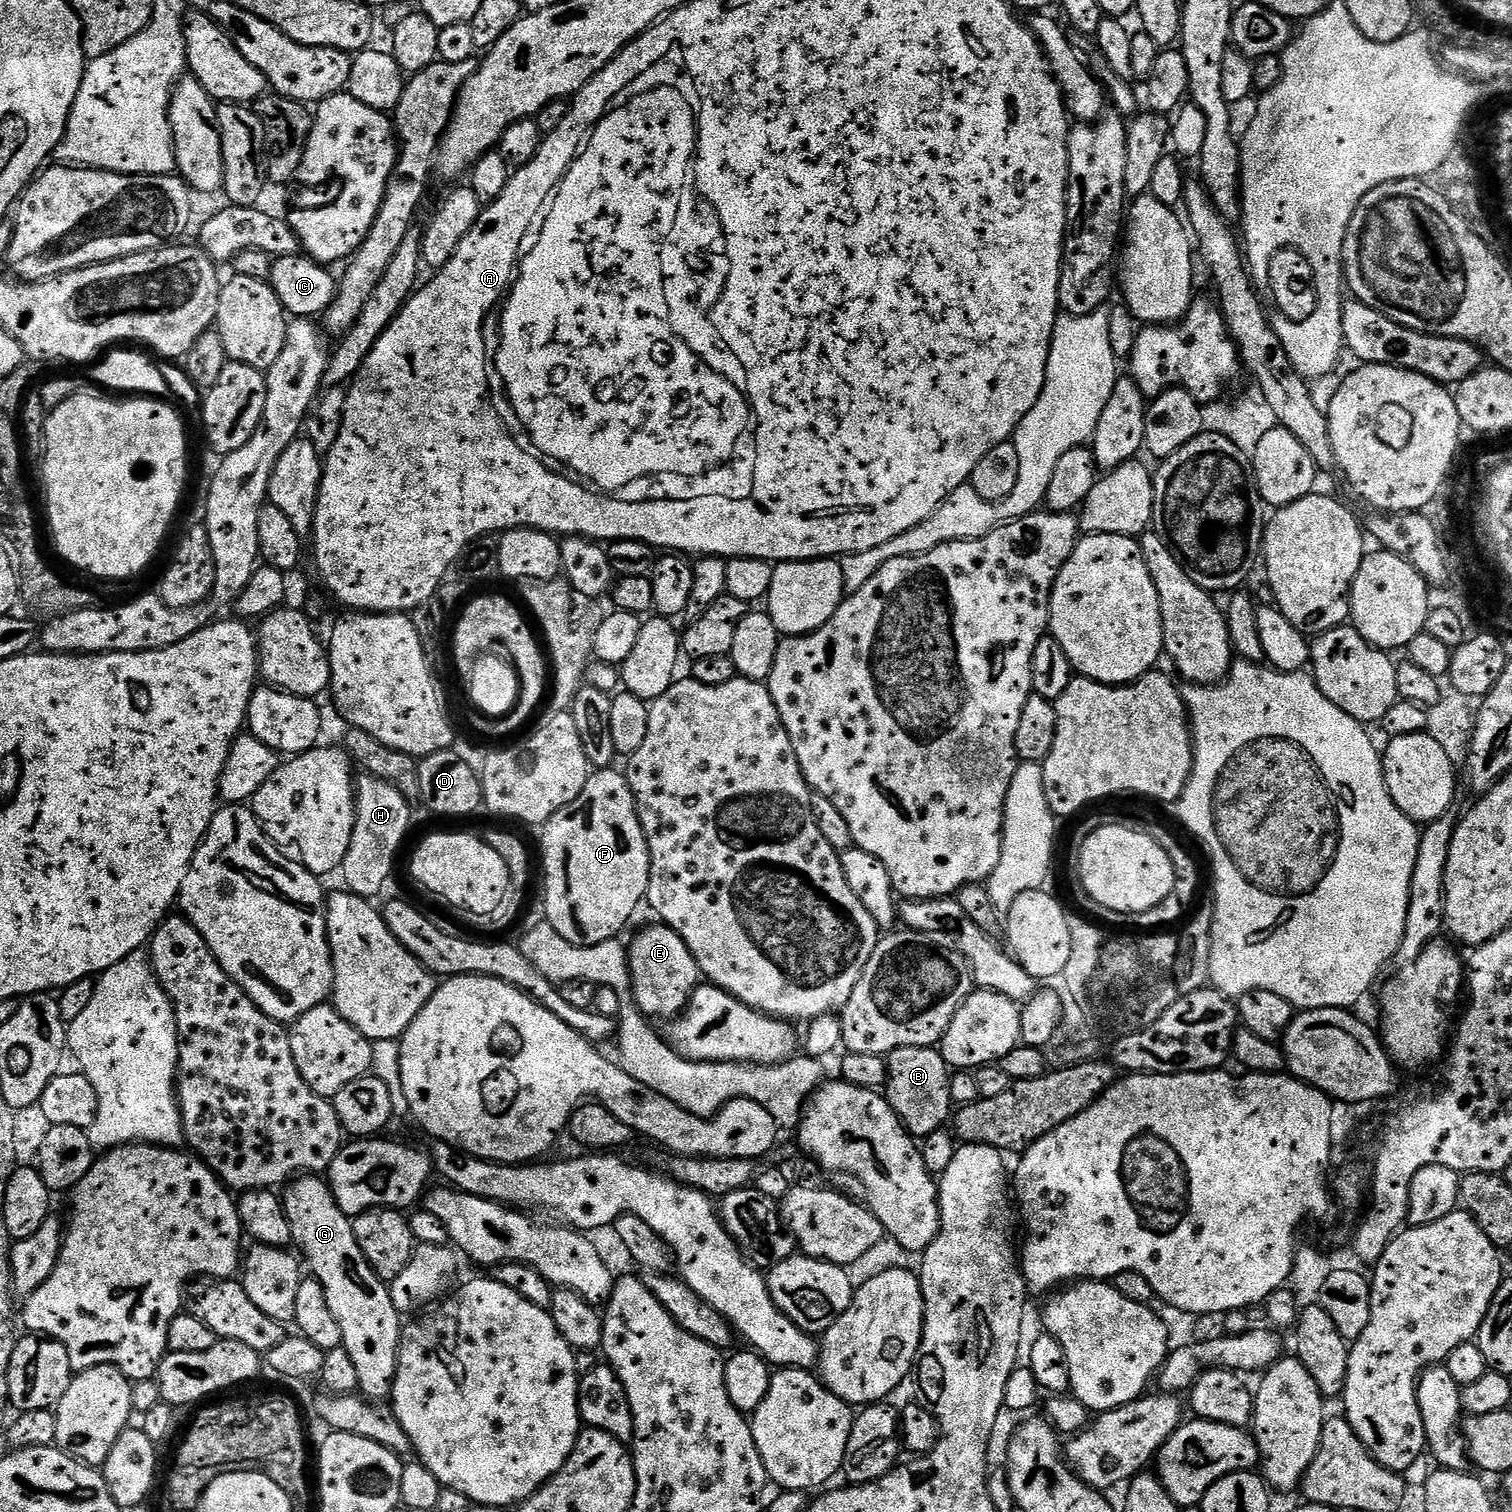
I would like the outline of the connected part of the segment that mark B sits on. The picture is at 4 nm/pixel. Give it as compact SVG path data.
M906 1046L894 1050L886 1059L886 1095L907 1131L918 1140L941 1131L945 1125L943 1123L953 1115L954 1105L950 1098L950 1069L939 1047Z

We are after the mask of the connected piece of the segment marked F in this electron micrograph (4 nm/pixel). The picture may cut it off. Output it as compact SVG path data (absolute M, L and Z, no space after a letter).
M615 767L593 771L588 777L586 786L582 786L582 794L578 794L578 798L574 798L574 802L570 802L570 806L562 806L562 810L558 810L558 814L554 814L542 826L541 832L544 833L540 836L540 856L544 859L544 889L542 889L542 895L546 922L550 926L554 926L554 930L558 930L558 934L562 934L562 938L566 938L566 942L574 942L578 946L594 946L607 940L617 939L621 935L620 931L627 926L628 919L635 914L636 907L645 903L648 894L650 854L648 853L646 834L642 834L642 822L638 822L634 794L628 785L627 775L623 771L616 771Z

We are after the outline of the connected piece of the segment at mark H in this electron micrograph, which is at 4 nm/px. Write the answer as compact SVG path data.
M364 774L355 781L356 785L356 821L354 834L350 838L350 850L342 865L347 891L356 896L376 898L376 895L388 884L392 876L392 867L396 864L396 851L404 844L404 835L408 832L408 823L412 820L410 802L390 782Z

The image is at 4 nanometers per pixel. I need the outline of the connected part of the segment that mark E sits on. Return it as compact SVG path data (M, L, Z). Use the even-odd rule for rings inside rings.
M659 922L653 923L653 928L644 928L636 937L633 938L632 944L627 945L628 950L628 968L632 971L632 988L633 996L636 999L637 1006L644 1013L645 1017L653 1018L657 1016L663 1022L671 1021L679 1017L688 1007L688 1000L692 997L692 991L701 983L700 967L694 962L686 942L674 934L664 924Z

